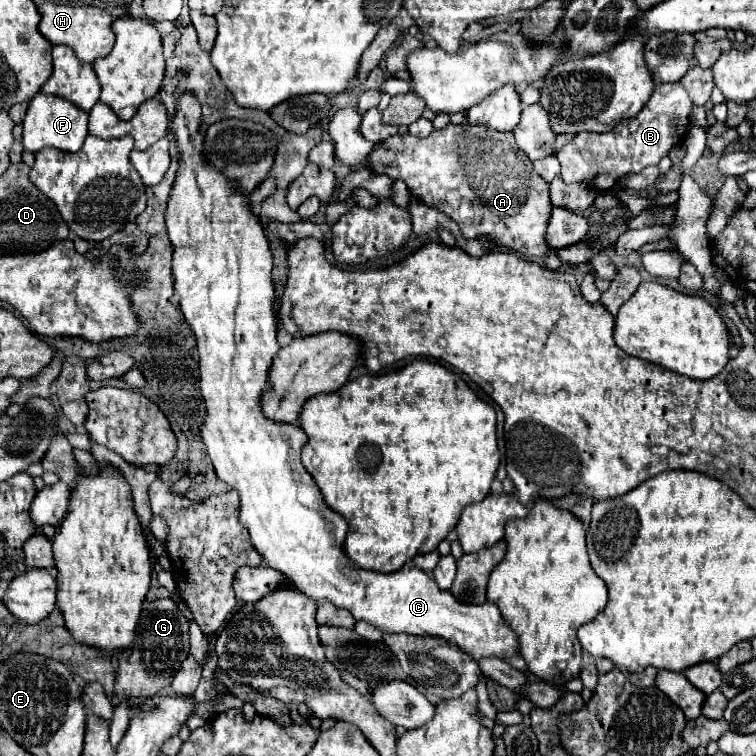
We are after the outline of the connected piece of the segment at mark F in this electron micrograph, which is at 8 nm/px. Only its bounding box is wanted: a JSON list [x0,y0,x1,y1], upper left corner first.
[24,93,88,153]

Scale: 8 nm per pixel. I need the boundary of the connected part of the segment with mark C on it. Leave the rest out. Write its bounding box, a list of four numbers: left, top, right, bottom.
[166,97,518,659]

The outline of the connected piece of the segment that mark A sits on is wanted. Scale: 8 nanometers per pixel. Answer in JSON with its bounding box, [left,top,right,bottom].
[352,123,552,259]

